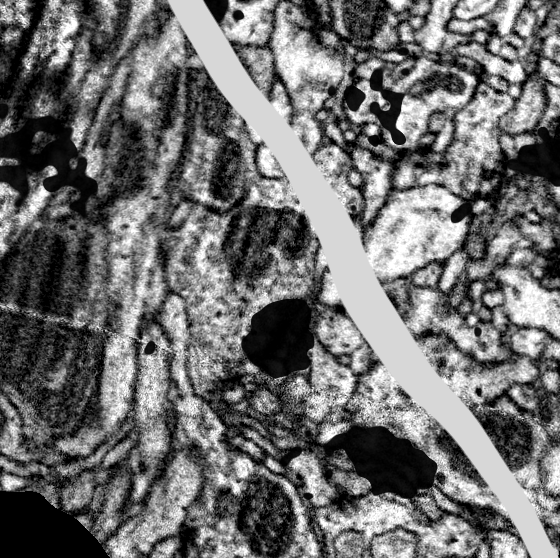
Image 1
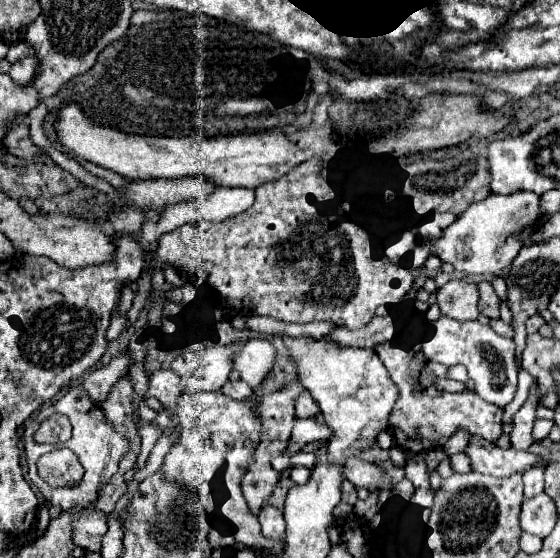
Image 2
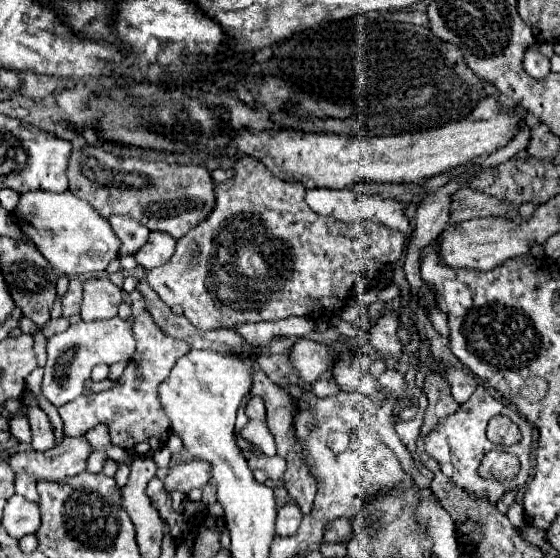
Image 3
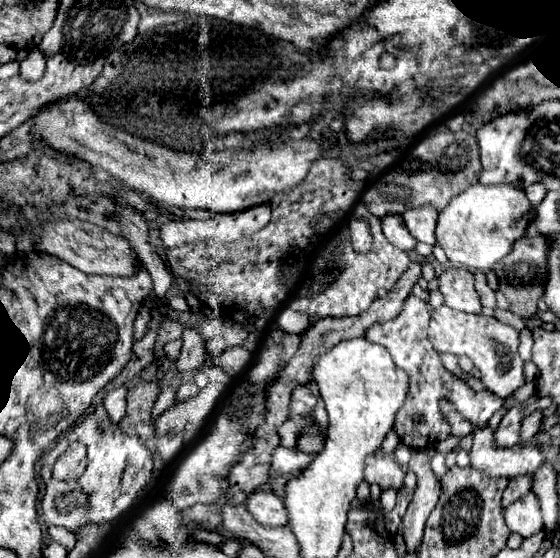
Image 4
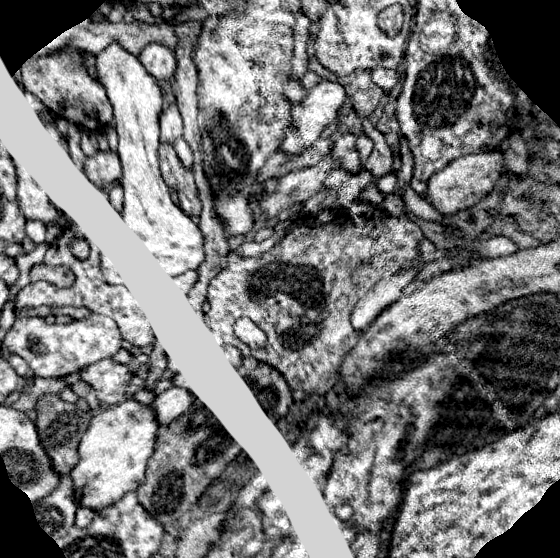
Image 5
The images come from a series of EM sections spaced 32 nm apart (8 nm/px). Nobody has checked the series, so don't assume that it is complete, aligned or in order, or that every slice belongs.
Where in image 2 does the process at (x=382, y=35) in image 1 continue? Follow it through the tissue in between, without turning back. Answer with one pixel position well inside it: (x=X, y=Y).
(x=531, y=281)

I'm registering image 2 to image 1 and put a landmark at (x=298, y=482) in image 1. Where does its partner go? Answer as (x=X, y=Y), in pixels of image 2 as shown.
(x=102, y=360)

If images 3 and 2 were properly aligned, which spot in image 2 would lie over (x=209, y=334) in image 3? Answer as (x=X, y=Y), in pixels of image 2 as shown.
(x=350, y=334)

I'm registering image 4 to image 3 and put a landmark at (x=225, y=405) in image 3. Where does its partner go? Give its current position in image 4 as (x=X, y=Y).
(x=336, y=396)

